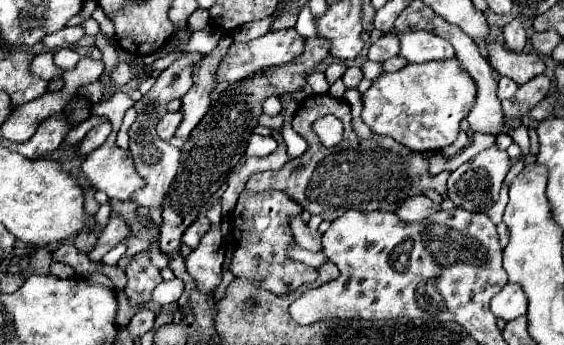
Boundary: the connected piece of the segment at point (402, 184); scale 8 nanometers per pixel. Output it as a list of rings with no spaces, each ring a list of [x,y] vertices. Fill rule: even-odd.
[[[329,94],[309,96],[305,102],[301,102],[293,118],[293,128],[309,142],[309,150],[301,158],[291,160],[291,164],[285,164],[281,170],[253,174],[245,190],[249,192],[281,190],[289,194],[303,210],[309,210],[311,214],[321,214],[325,220],[335,220],[339,214],[351,208],[367,212],[371,210],[371,204],[375,204],[375,210],[393,212],[401,204],[401,198],[419,195],[419,190],[427,188],[433,188],[443,196],[447,194],[449,172],[445,170],[437,176],[431,176],[428,171],[428,159],[421,153],[413,152],[407,146],[401,146],[389,136],[375,134],[373,140],[369,142],[359,140],[351,128],[351,108],[345,100],[333,98]],[[326,114],[337,116],[345,126],[343,140],[337,148],[321,148],[317,136],[311,130],[311,124]],[[303,162],[305,170],[295,172],[299,166],[303,166]]]

